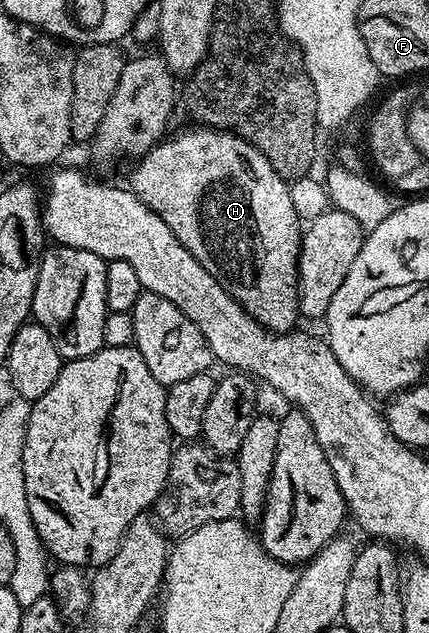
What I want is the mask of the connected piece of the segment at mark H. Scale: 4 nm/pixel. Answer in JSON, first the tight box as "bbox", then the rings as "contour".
{"bbox":[126,125,302,332],"contour":[[[197,125],[192,129],[196,130],[184,130],[181,134],[174,135],[173,138],[171,136],[165,137],[157,142],[156,145],[151,146],[145,154],[139,155],[137,162],[140,163],[133,168],[132,175],[129,176],[128,182],[126,181],[127,189],[134,191],[154,213],[162,216],[162,220],[166,220],[166,228],[170,228],[170,232],[174,232],[174,236],[178,236],[178,240],[184,245],[186,252],[190,252],[190,256],[194,256],[194,260],[198,260],[198,264],[202,264],[202,268],[206,268],[206,272],[210,272],[210,276],[214,276],[214,280],[218,280],[218,284],[222,284],[222,288],[226,293],[253,320],[260,326],[265,326],[267,330],[277,332],[291,331],[297,325],[296,318],[301,317],[300,236],[302,223],[300,217],[294,212],[294,204],[290,201],[288,182],[273,168],[270,160],[266,160],[266,156],[262,156],[262,152],[258,152],[258,148],[254,148],[246,139],[238,138],[235,134],[226,130],[214,130],[202,125]]]}

